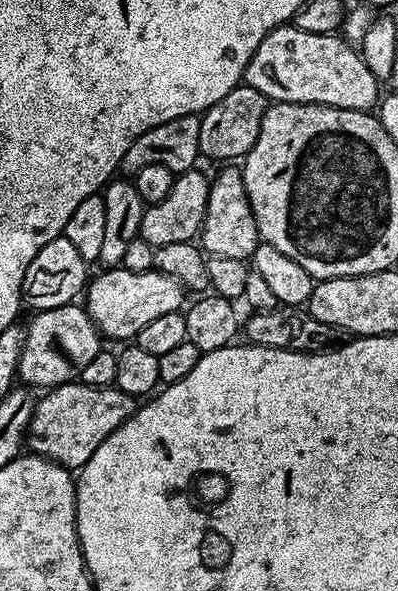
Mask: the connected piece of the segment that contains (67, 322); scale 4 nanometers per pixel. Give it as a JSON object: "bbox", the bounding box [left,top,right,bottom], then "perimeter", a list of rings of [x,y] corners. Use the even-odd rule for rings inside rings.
{"bbox":[18,304,101,388],"perimeter":[[[72,304],[38,311],[34,317],[31,323],[26,323],[23,346],[19,349],[18,381],[31,388],[50,388],[76,381],[81,368],[101,349],[101,335],[86,309]]]}

